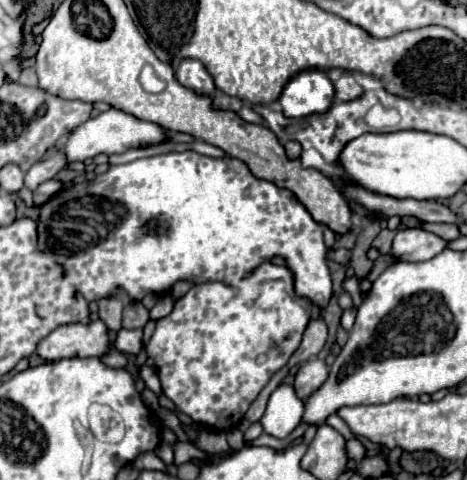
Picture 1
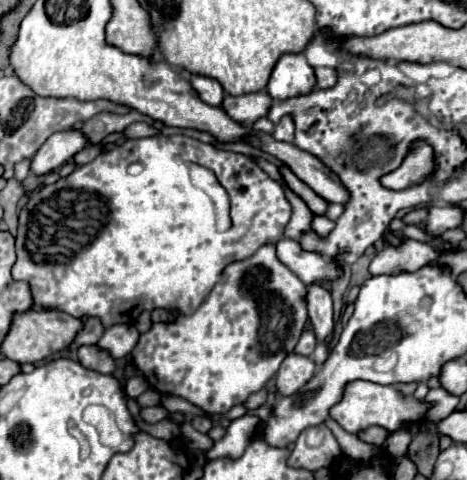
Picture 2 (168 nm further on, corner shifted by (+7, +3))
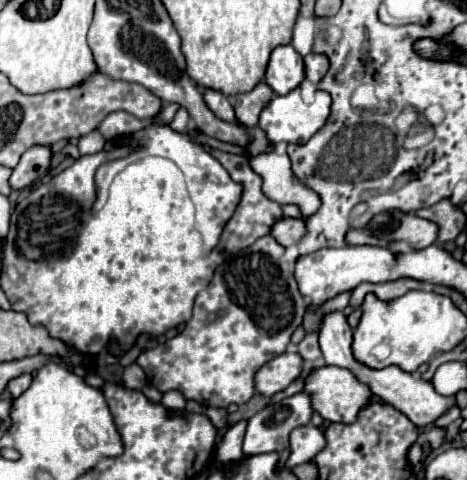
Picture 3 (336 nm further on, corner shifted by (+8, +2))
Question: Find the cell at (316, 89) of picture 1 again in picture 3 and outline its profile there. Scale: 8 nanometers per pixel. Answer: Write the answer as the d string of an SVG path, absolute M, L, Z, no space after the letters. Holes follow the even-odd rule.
M282 45L272 51L268 71L266 71L266 85L272 87L274 93L284 95L296 89L304 81L304 61L294 51L292 45Z

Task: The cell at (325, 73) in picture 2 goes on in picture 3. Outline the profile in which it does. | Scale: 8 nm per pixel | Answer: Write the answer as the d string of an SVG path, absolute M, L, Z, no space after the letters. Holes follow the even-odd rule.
M310 53L304 57L304 65L306 65L306 79L312 81L314 85L326 75L328 71L328 59L326 55L318 55L318 53Z

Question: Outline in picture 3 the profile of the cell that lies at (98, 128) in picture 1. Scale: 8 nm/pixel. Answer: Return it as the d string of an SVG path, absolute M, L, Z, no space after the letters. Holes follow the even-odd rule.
M34 145L30 147L20 163L16 165L12 177L10 177L10 185L12 189L24 189L30 187L32 181L36 181L38 177L42 177L52 161L52 149L46 145Z

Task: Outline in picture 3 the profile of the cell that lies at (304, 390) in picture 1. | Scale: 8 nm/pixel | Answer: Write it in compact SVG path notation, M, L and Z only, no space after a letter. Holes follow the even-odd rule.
M282 353L268 361L258 373L256 373L256 389L272 397L280 391L284 391L294 379L300 377L304 369L304 359L298 353Z

